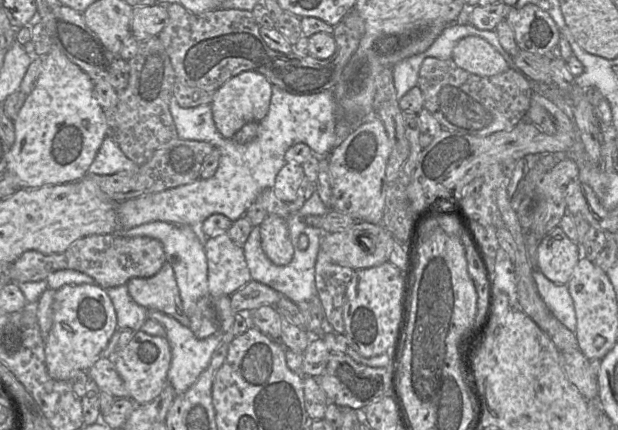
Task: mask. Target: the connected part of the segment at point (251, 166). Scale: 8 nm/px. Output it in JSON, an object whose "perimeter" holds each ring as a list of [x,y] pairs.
{"perimeter":[[[272,86],[269,111],[259,122],[256,138],[245,144],[220,134],[213,120],[211,105],[182,108],[172,96],[169,110],[179,138],[209,142],[219,150],[217,171],[211,178],[199,178],[186,185],[143,194],[118,204],[119,230],[128,230],[153,221],[198,228],[212,214],[225,215],[235,222],[246,214],[264,189],[274,187],[278,172],[286,164],[285,153],[291,146],[305,143],[317,157],[329,157],[332,150],[341,143],[336,135],[338,106],[332,90],[312,95],[295,95]]]}

